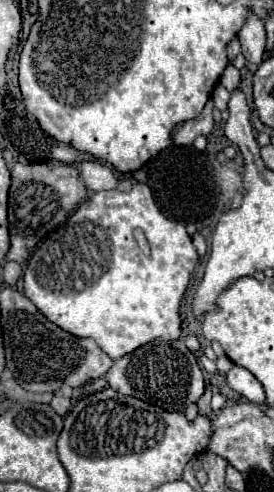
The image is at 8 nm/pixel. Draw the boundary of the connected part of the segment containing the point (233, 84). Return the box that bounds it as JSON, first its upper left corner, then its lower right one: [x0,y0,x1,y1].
[220,66,240,92]

